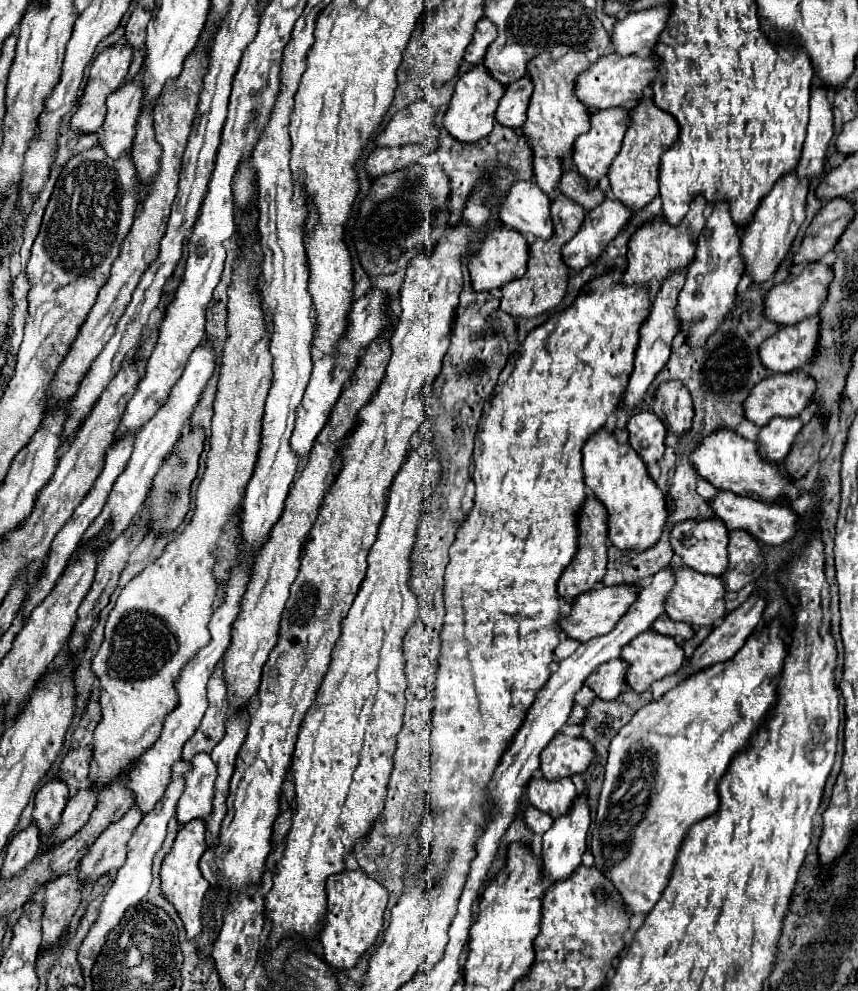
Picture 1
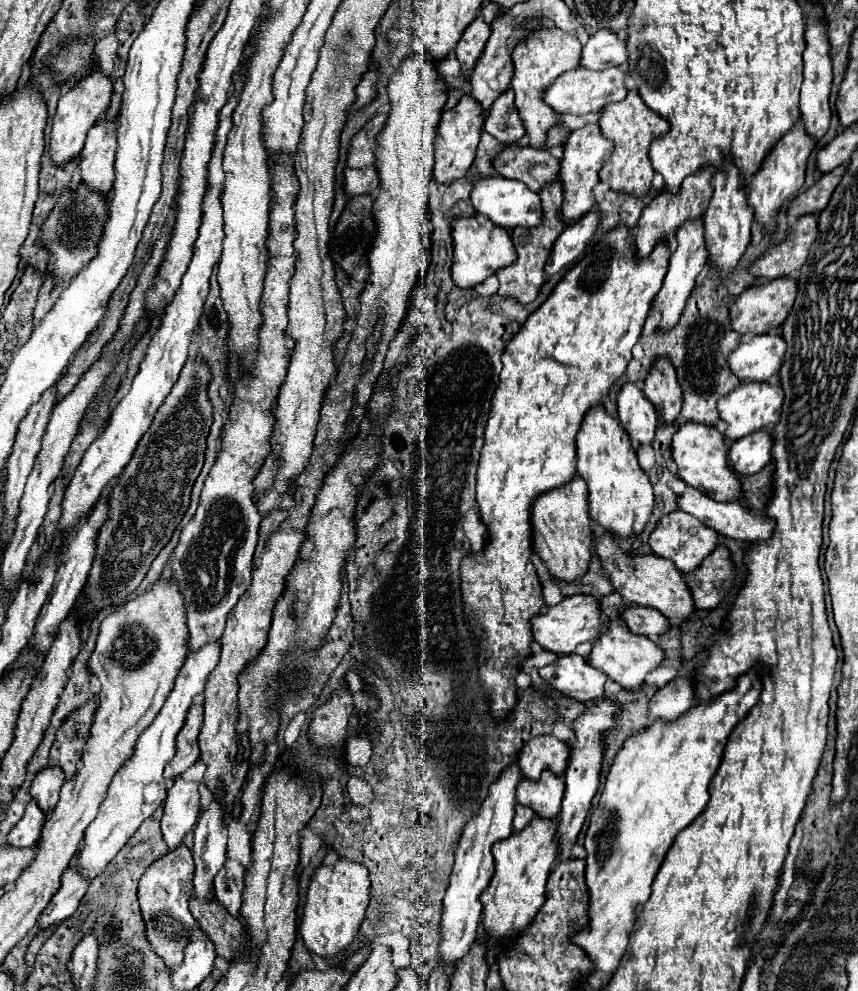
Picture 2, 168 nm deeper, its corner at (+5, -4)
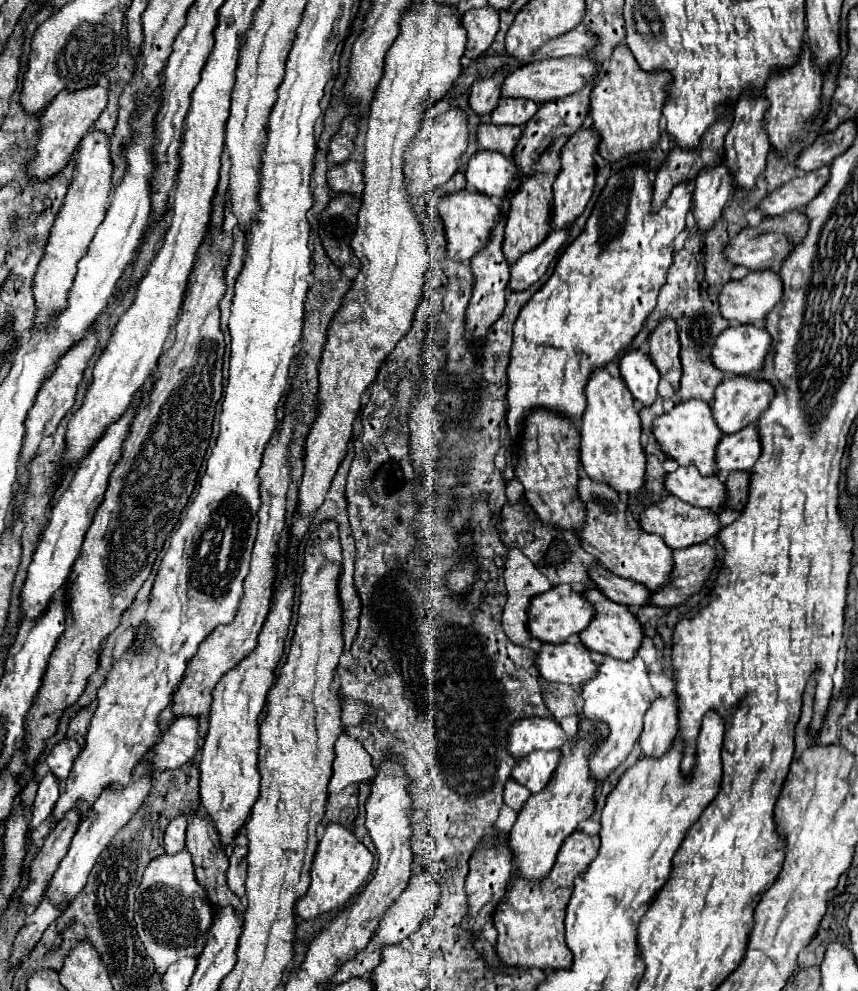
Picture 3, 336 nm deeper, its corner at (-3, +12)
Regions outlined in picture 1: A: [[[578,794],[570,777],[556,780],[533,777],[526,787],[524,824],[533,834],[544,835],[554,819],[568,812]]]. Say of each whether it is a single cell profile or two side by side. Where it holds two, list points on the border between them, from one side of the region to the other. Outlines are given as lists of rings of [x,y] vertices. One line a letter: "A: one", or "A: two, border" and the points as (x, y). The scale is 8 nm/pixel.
A: two, border (526, 805), (531, 804), (537, 807), (553, 819)

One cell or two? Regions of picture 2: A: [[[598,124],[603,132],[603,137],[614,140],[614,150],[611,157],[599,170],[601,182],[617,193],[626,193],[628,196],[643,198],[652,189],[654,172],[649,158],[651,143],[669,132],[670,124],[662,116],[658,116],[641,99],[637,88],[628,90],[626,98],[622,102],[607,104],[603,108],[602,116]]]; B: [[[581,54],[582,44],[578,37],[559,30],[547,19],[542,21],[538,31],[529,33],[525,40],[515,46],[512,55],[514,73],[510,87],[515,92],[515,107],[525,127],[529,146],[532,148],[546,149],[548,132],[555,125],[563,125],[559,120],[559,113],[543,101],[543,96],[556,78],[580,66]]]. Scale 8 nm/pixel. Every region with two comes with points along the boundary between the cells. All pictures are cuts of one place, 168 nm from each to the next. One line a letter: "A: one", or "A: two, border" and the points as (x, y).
A: one
B: one

